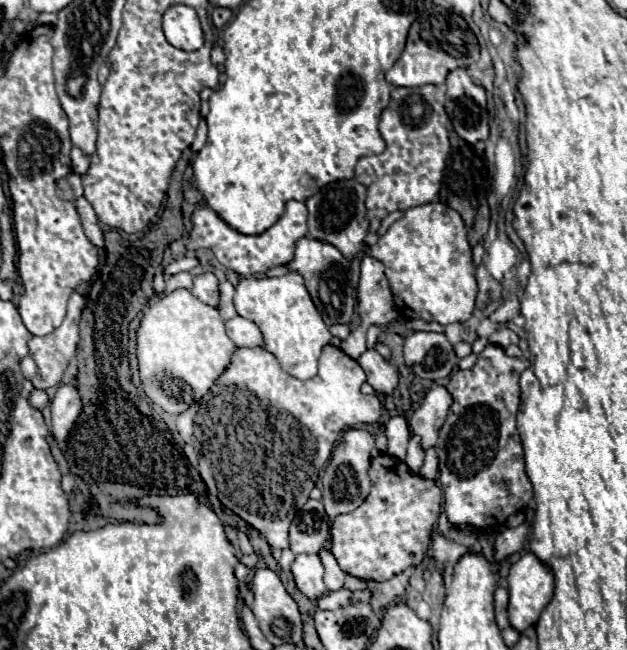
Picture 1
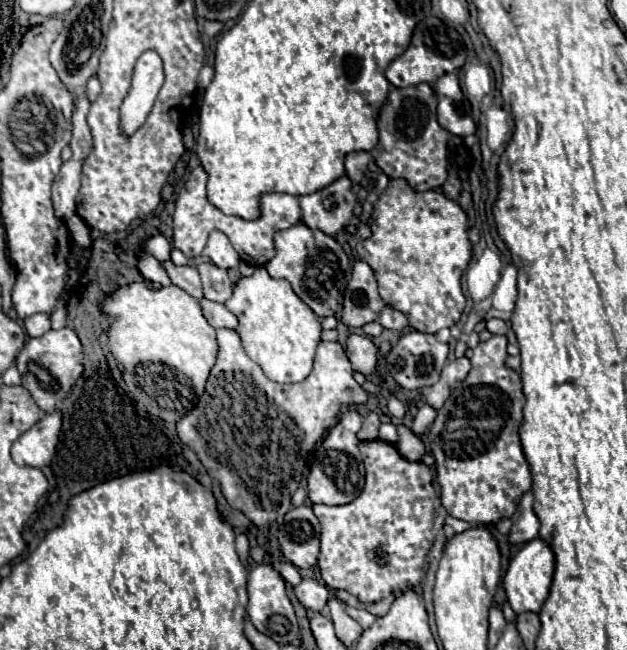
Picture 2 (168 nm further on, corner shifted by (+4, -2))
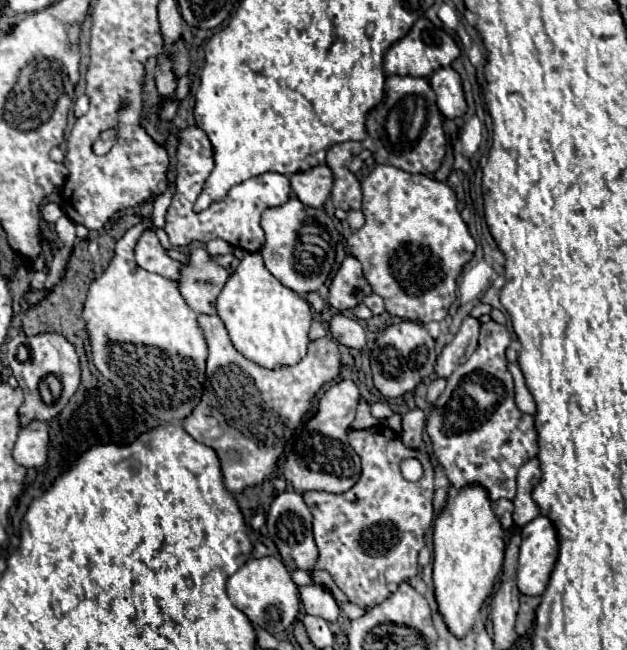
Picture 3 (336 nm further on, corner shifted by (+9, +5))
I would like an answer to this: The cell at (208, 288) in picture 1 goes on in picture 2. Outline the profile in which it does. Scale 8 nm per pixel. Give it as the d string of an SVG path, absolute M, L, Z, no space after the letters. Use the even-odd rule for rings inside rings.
M172 260L162 262L162 268L168 272L170 280L174 286L186 290L190 296L194 298L202 298L202 282L200 282L200 274L194 266L176 266L172 264Z

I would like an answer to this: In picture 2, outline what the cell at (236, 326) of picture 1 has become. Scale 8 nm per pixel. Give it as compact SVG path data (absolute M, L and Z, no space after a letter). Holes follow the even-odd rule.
M202 298L200 306L202 306L202 314L204 314L204 318L208 320L210 326L214 326L214 328L232 328L232 330L238 328L236 316L232 312L228 312L222 304Z

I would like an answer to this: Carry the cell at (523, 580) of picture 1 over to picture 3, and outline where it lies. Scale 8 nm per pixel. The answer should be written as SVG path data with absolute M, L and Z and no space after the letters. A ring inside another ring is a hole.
M539 515L521 529L517 561L519 593L539 597L545 591L551 569L557 561L557 551L557 533L547 517Z

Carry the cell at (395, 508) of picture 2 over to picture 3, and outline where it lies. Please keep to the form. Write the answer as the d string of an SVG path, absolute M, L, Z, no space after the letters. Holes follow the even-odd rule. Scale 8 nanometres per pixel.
M375 425L363 431L349 431L349 445L355 449L363 463L361 479L355 483L355 487L339 495L311 491L305 493L303 499L313 513L313 535L319 547L315 569L329 571L337 587L347 595L347 599L367 609L383 603L401 581L415 577L419 571L417 553L425 545L425 531L431 527L433 521L433 465L429 457L421 451L407 449L401 443L399 435L395 435L385 425ZM411 457L419 459L425 469L425 475L417 483L411 483L401 475L401 461Z

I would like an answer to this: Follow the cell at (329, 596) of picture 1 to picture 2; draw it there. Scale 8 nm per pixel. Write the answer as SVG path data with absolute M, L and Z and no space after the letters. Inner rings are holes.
M346 608L348 616L354 618L362 628L370 628L374 622L376 622L376 616L372 616L368 610L362 610L362 608Z

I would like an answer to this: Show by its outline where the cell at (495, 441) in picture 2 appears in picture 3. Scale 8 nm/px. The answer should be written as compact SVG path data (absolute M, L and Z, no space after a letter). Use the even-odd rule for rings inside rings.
M495 321L483 323L477 351L447 379L445 391L439 395L427 417L427 433L433 443L435 459L443 467L451 487L459 491L469 485L481 485L487 491L491 503L497 503L499 499L511 501L515 497L515 477L519 467L537 455L537 433L533 427L533 417L521 413L515 405L513 377L507 369L505 357L509 341L511 337L503 325Z

